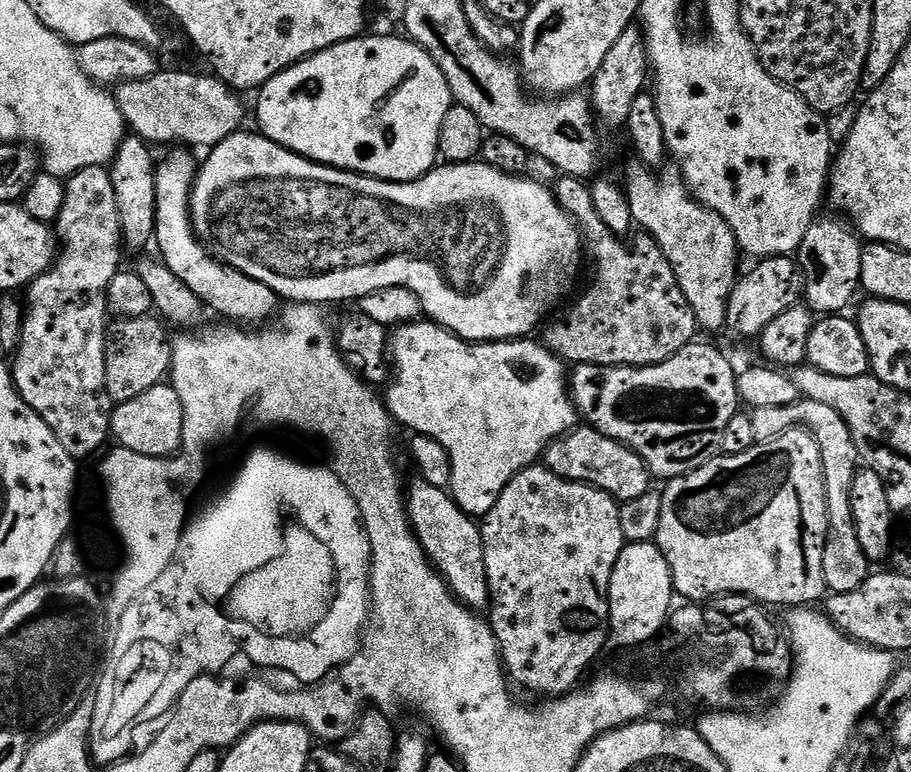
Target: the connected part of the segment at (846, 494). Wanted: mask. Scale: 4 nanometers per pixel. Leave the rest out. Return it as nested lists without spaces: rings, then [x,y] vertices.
[[[803,398],[790,406],[770,406],[757,408],[751,413],[755,443],[765,444],[789,428],[803,428],[811,432],[818,442],[824,467],[826,490],[826,510],[828,511],[828,537],[818,557],[818,571],[826,578],[826,589],[832,594],[846,594],[858,590],[870,574],[870,565],[862,546],[858,543],[858,530],[854,526],[854,510],[850,510],[850,486],[862,457],[850,438],[846,422],[838,410],[830,410],[822,402]]]

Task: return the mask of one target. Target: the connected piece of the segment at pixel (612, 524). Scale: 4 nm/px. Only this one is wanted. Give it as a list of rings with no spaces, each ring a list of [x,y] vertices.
[[[523,468],[500,491],[498,502],[482,518],[480,533],[492,612],[490,623],[511,683],[540,696],[536,698],[568,695],[585,679],[584,671],[609,643],[608,591],[615,563],[626,545],[620,529],[620,504],[590,484],[563,480],[549,468]]]

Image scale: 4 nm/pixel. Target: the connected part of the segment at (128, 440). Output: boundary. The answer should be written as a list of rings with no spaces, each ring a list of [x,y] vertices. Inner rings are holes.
[[[165,382],[154,386],[150,390],[146,390],[146,394],[138,394],[138,398],[130,398],[130,402],[122,402],[121,404],[115,405],[110,412],[110,436],[113,441],[119,447],[130,450],[134,454],[142,454],[143,456],[170,456],[180,451],[180,445],[182,443],[182,437],[184,434],[184,401],[178,398],[178,394],[172,388],[171,383]]]

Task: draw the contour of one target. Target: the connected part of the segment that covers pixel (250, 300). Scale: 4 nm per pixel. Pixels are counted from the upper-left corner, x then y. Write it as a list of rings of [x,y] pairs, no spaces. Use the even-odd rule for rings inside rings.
[[[180,146],[175,149],[177,152],[169,154],[165,160],[161,159],[156,165],[156,235],[154,237],[154,248],[157,248],[159,259],[171,270],[194,294],[198,294],[201,305],[213,308],[220,316],[225,316],[225,321],[239,322],[244,326],[252,326],[255,320],[268,316],[276,308],[278,297],[270,286],[260,284],[254,278],[242,274],[238,269],[221,262],[215,255],[210,254],[203,248],[201,237],[197,236],[192,226],[192,188],[196,184],[196,173],[198,171],[198,160],[191,156],[193,154],[187,147]]]

